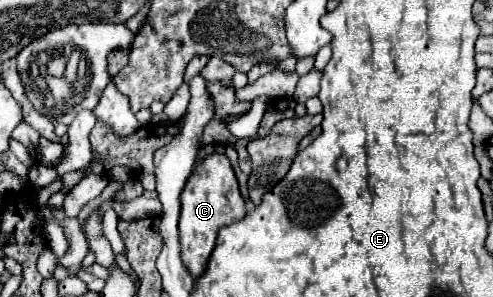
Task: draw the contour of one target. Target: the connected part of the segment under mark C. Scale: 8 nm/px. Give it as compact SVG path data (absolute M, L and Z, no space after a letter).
M208 154L198 162L182 190L182 210L180 210L180 244L182 244L182 262L188 266L190 274L196 278L204 272L210 252L214 250L216 232L222 226L230 226L244 218L244 198L238 190L238 180L234 168L224 154Z

